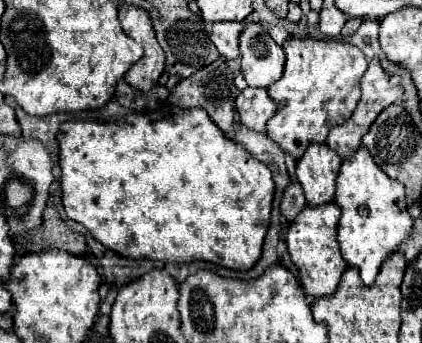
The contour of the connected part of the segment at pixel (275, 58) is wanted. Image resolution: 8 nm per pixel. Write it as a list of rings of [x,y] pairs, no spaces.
[[[247,22],[239,36],[241,72],[249,86],[269,88],[283,74],[285,52],[259,22]]]

